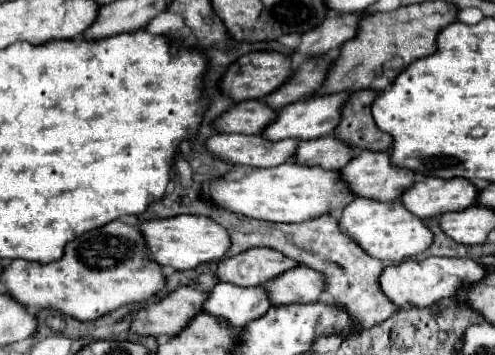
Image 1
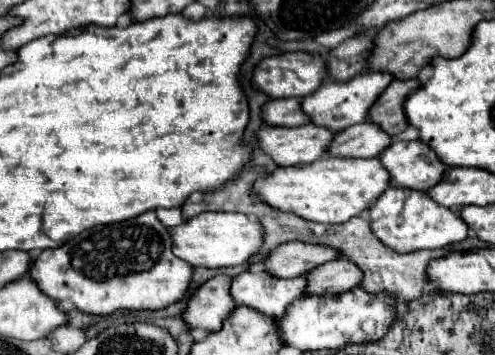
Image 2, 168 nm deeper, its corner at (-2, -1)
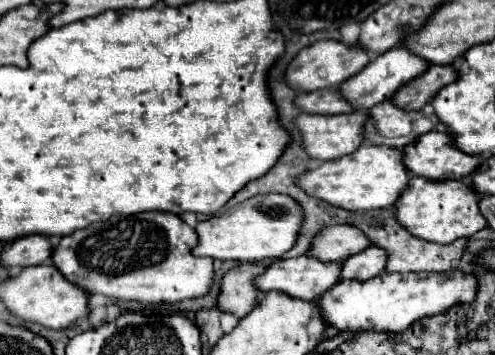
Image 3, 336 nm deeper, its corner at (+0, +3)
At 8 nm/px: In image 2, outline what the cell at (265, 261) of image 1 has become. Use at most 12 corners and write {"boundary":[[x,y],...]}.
{"boundary":[[288,242],[268,252],[264,272],[296,278],[336,258],[328,246]]}

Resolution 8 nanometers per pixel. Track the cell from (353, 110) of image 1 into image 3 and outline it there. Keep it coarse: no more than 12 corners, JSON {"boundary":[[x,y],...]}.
{"boundary":[[430,66],[392,100],[402,110],[422,110],[438,90],[458,78],[452,66]]}

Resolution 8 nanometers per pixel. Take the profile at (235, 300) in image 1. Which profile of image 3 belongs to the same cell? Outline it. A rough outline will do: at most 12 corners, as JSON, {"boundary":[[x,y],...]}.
{"boundary":[[278,260],[256,278],[262,292],[320,300],[342,262]]}

